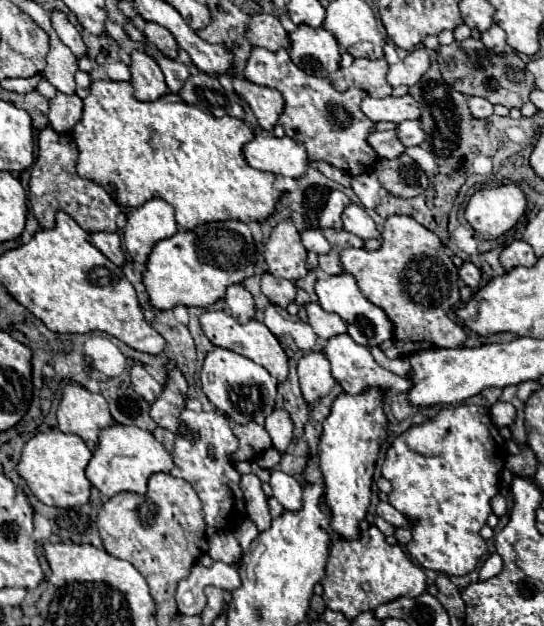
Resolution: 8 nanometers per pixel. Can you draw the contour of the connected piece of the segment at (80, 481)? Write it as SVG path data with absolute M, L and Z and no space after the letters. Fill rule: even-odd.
M57 427L45 432L37 432L22 449L22 459L18 463L18 473L26 479L30 491L44 503L54 507L80 507L90 499L90 481L84 475L84 469L92 453L86 447L84 439L78 435L66 435Z

